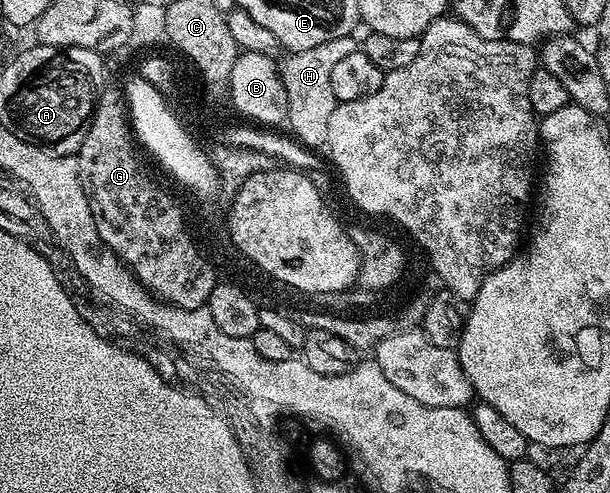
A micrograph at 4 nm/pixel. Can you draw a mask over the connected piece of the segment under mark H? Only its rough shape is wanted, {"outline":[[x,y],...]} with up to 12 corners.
{"outline":[[353,35],[290,52],[280,64],[286,120],[311,150],[328,145],[332,70]]}

